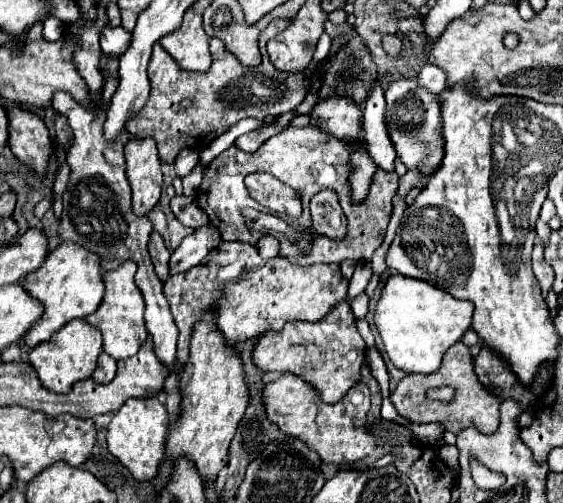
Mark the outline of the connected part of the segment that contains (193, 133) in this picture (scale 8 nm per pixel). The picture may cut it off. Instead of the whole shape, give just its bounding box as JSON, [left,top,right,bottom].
[127,18,319,162]

